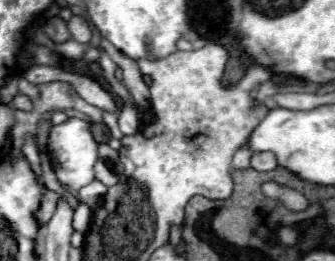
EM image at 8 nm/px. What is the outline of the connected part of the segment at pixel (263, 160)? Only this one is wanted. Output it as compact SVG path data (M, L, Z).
M261 152L261 154L251 156L251 168L259 170L259 172L273 170L275 166L277 166L277 158L275 158L273 152Z

